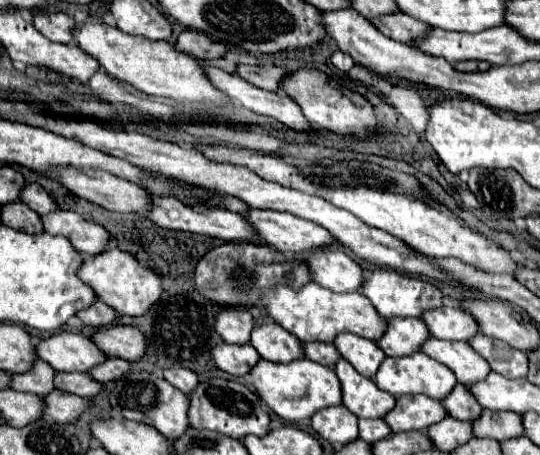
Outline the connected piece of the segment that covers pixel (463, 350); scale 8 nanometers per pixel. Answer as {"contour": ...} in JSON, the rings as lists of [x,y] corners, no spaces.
{"contour":[[[430,337],[420,347],[420,351],[444,363],[448,369],[452,369],[456,379],[464,385],[480,381],[490,373],[486,359],[482,359],[468,343],[448,343],[448,341]]]}

